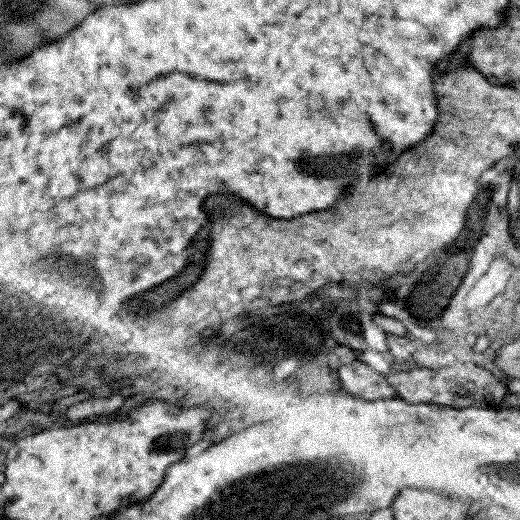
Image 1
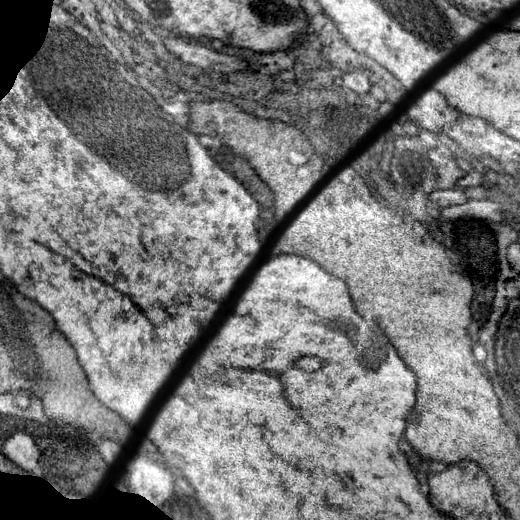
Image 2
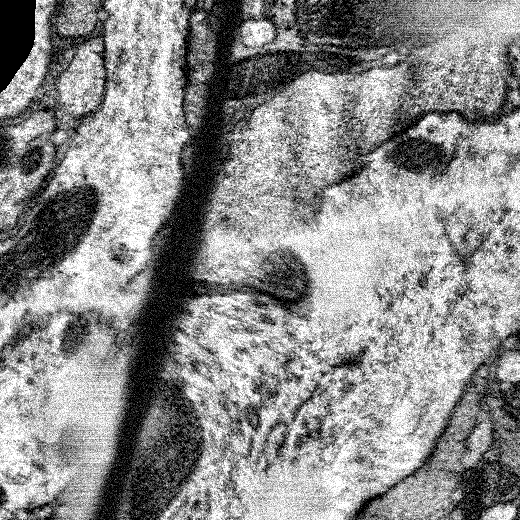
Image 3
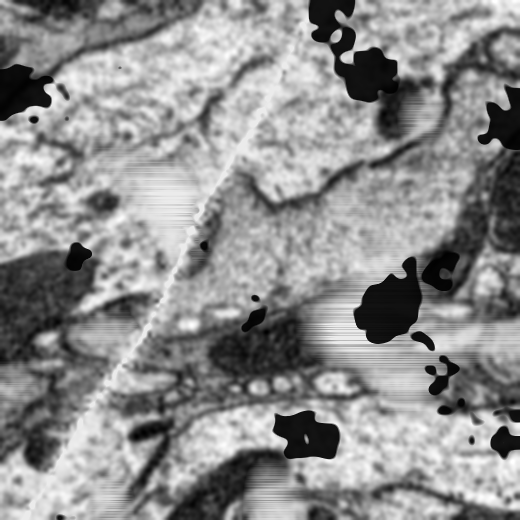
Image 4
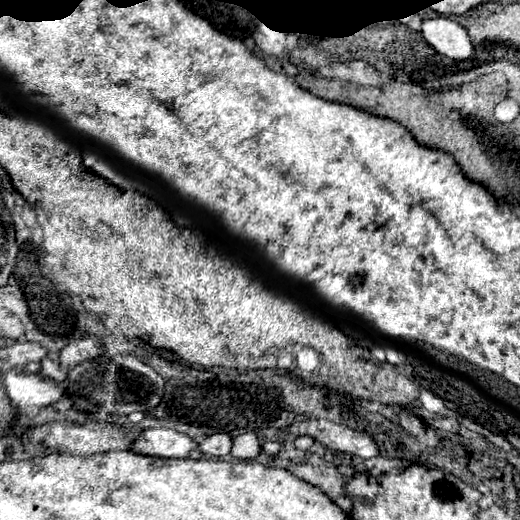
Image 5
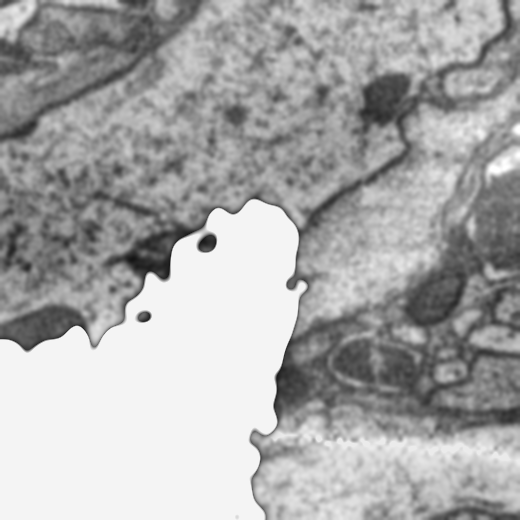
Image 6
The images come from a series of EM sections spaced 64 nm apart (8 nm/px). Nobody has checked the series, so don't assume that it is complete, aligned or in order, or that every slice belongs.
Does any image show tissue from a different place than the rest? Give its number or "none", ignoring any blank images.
none

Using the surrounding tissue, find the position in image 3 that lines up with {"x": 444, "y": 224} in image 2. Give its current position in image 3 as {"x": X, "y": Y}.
{"x": 233, "y": 105}

